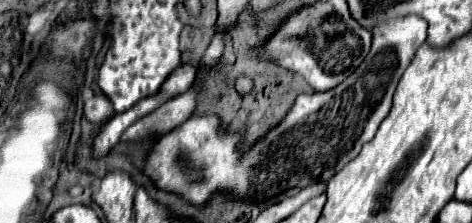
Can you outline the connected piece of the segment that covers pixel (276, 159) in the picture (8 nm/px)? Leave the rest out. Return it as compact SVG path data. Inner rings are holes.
M406 16L398 20L388 20L384 24L378 24L372 30L372 50L364 58L364 62L336 88L330 88L326 92L314 92L314 94L300 94L296 98L294 108L288 112L288 116L262 140L258 142L250 152L240 154L236 150L238 134L224 134L218 128L216 116L194 116L186 120L182 126L174 128L166 136L160 138L160 142L152 148L148 166L144 172L162 188L178 192L192 204L206 202L212 192L216 190L228 190L240 198L270 198L274 194L286 192L290 188L304 188L314 180L330 180L348 160L358 156L362 144L366 144L378 130L382 118L388 114L392 106L392 94L398 86L398 80L402 78L402 72L412 62L416 50L426 40L426 28L428 24L418 16ZM184 154L184 160L190 160L192 168L182 170L182 164L176 164L174 158L180 158Z

